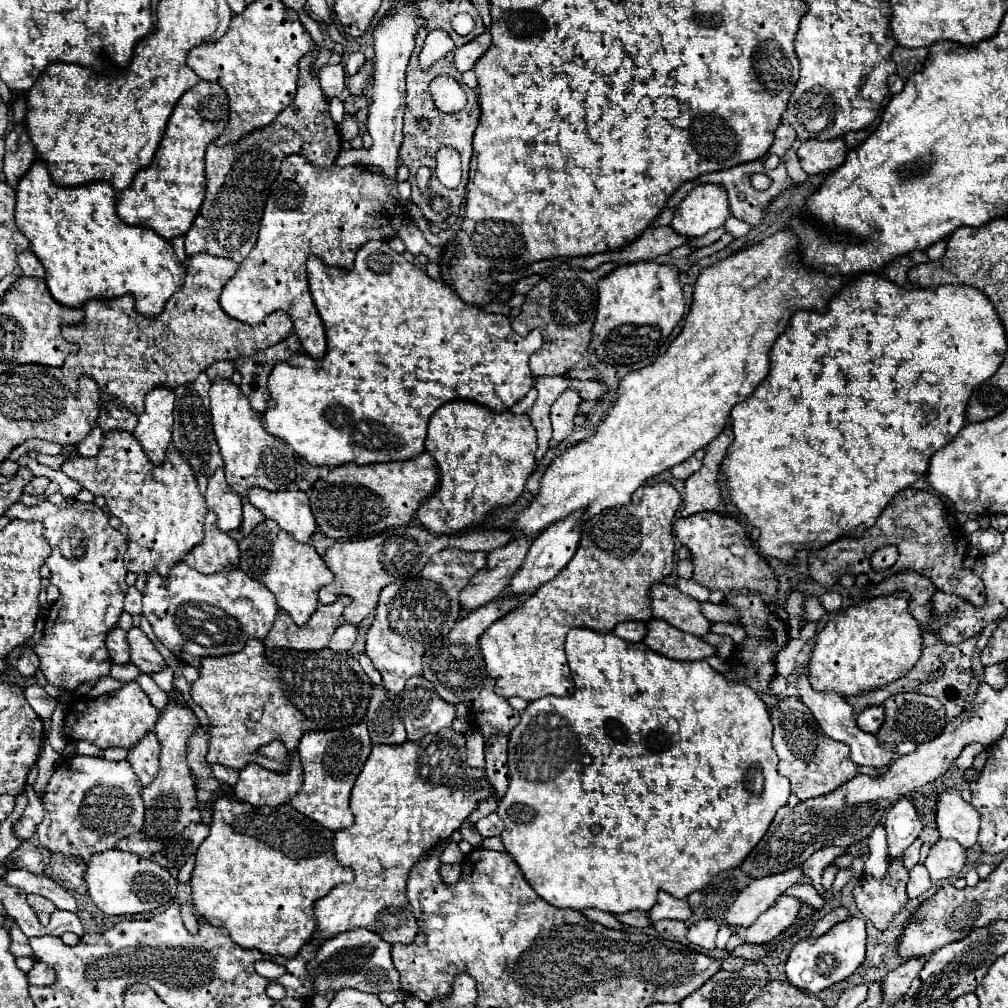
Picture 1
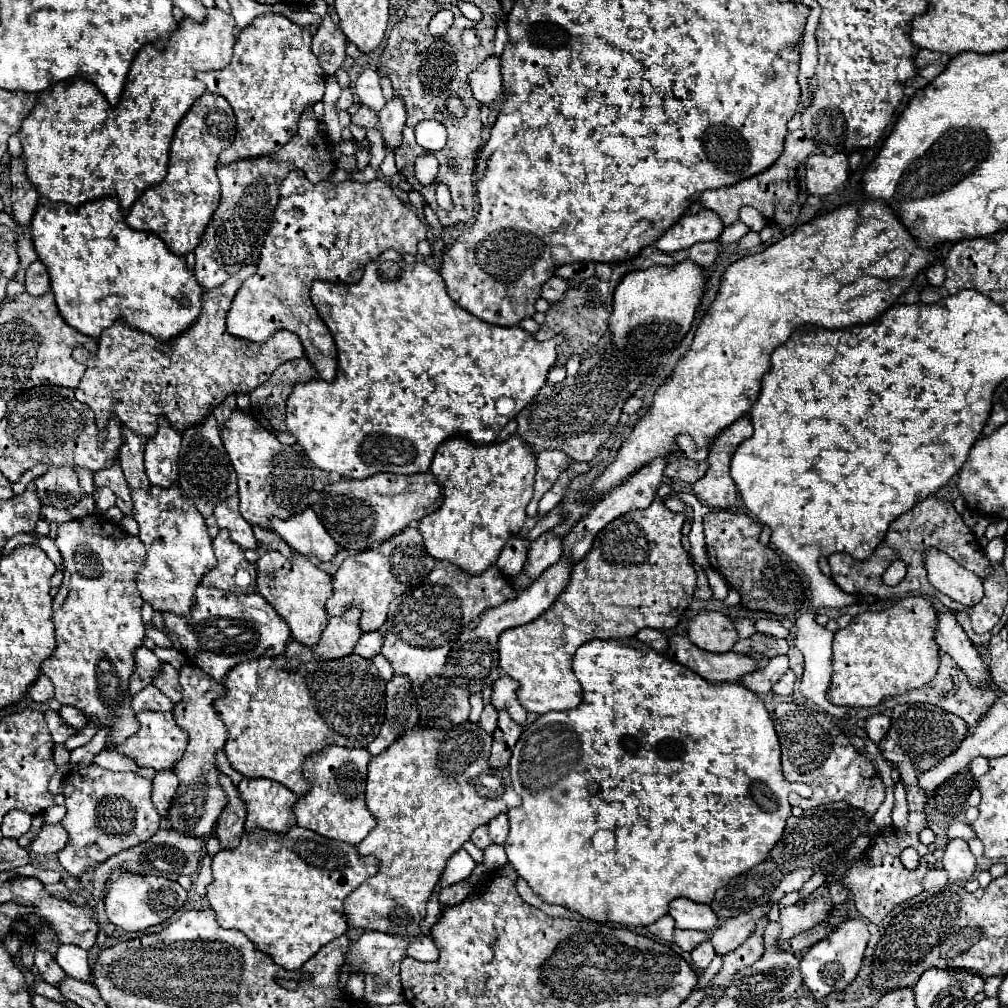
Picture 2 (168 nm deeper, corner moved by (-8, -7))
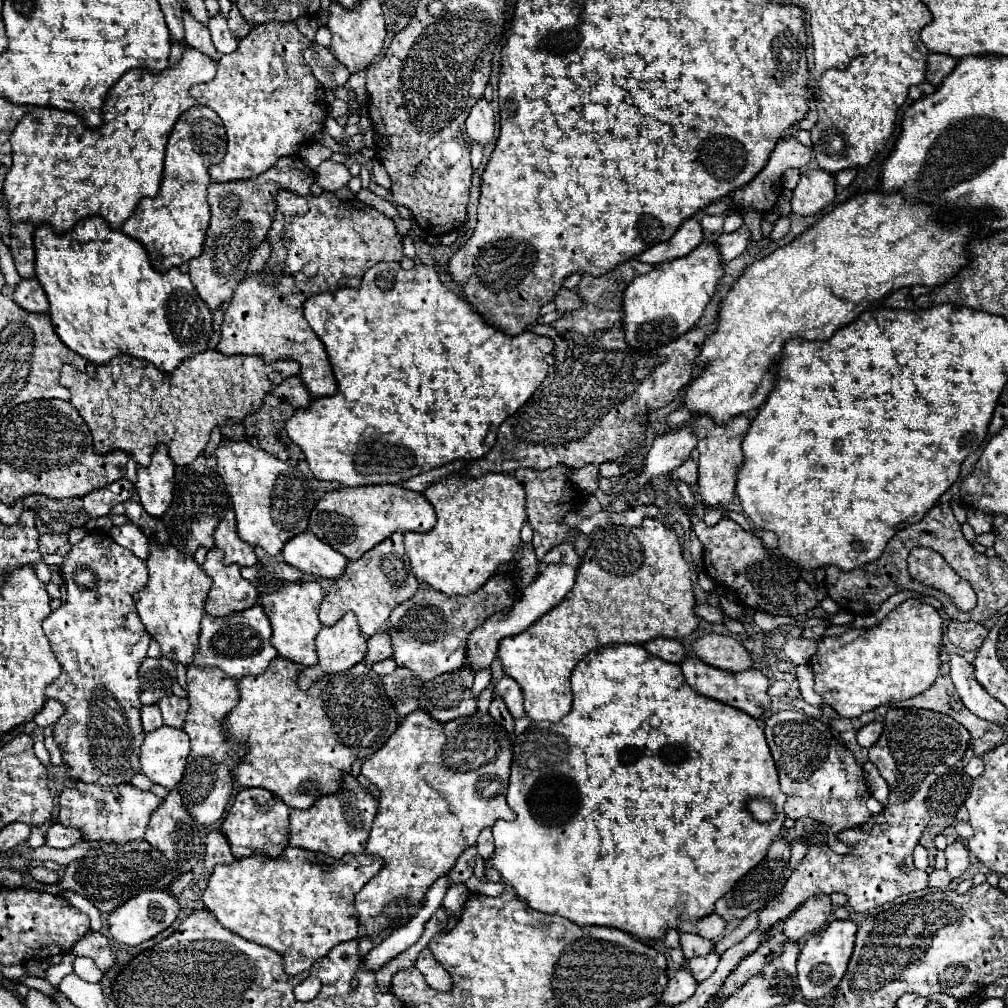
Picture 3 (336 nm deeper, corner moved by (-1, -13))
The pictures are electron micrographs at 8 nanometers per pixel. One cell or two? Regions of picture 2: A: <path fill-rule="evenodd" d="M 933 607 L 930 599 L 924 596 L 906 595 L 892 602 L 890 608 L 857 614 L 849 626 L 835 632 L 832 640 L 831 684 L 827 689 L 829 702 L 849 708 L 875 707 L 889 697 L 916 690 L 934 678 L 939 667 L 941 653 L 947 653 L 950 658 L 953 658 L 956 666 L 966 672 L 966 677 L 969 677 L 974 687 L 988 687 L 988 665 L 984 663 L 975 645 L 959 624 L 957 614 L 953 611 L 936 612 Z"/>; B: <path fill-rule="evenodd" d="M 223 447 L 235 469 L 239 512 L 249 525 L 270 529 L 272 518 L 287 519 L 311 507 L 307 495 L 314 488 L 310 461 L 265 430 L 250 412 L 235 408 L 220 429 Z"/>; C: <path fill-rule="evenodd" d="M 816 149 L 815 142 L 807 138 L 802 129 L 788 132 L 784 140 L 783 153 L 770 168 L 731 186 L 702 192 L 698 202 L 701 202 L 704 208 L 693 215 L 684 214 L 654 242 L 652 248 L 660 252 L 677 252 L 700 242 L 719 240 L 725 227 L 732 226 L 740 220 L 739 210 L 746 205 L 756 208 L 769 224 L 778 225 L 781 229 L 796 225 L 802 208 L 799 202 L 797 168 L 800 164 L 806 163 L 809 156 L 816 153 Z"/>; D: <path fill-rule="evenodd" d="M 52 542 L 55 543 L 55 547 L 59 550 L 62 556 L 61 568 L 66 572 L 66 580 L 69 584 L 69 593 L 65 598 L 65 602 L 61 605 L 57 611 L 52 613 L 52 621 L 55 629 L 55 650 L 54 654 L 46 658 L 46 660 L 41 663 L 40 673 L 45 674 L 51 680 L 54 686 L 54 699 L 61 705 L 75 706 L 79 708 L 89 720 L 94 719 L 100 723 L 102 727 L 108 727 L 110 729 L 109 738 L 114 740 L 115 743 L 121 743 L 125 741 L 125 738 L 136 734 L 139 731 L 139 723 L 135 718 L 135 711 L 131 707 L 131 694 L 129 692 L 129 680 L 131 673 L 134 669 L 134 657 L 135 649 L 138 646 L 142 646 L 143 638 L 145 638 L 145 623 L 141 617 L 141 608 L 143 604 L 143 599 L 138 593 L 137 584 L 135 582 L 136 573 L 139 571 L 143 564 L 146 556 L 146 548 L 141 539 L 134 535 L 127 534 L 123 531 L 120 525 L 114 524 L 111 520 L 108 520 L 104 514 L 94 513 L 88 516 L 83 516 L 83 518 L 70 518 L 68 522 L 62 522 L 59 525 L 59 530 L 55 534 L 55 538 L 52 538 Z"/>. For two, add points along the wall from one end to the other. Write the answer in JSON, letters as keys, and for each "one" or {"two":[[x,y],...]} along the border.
{"A":{"two":[[937,612],[933,638],[941,652]]},"B":"one","C":{"two":[[704,208],[712,209],[725,226]]},"D":"one"}

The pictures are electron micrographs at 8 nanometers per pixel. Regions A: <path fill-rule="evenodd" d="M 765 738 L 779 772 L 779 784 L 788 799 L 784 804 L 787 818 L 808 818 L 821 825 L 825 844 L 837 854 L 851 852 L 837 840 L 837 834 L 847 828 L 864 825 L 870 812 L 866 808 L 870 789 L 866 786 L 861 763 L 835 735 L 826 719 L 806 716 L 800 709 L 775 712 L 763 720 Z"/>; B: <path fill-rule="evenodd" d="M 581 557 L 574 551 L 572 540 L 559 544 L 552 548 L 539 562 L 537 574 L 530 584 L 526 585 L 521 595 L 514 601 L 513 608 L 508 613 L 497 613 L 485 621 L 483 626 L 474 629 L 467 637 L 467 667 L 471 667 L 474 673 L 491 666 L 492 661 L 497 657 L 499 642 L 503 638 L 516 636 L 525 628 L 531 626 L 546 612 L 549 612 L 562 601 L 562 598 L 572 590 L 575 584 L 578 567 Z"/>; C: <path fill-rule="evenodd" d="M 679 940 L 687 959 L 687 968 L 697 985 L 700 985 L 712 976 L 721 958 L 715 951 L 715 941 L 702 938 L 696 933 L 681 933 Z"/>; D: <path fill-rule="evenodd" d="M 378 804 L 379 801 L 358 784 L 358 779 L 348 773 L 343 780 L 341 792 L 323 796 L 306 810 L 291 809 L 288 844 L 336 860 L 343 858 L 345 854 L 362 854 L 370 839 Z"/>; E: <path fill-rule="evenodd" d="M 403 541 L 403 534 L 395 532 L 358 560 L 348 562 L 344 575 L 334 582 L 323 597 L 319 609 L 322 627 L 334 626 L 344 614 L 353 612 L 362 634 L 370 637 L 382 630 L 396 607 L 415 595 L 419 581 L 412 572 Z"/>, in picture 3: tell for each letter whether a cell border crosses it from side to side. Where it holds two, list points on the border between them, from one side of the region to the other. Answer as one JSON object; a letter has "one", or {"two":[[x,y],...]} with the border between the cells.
{"A":"one","B":"one","C":{"two":[[714,951],[712,950],[706,955],[687,959]]},"D":"one","E":"one"}

